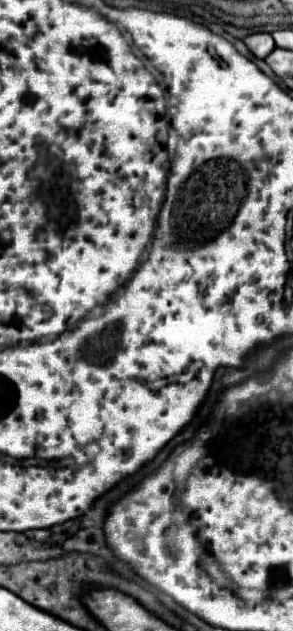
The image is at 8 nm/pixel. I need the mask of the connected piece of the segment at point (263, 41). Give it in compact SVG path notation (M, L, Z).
M250 34L244 38L246 46L258 56L258 58L266 58L268 52L272 52L272 48L276 48L272 34Z

